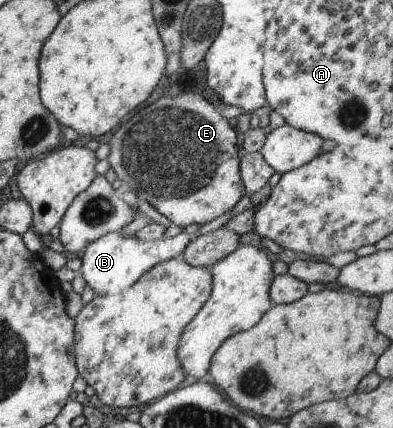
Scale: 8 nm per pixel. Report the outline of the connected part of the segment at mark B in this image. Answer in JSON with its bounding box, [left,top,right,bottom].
[78,230,191,296]

